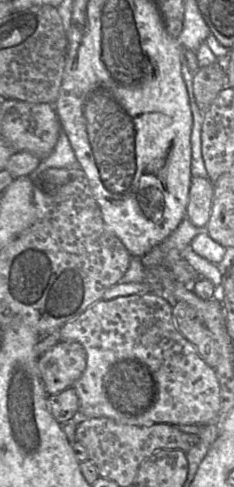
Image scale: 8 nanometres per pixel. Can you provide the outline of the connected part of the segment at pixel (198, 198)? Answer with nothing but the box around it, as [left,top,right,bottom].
[186,177,213,229]

